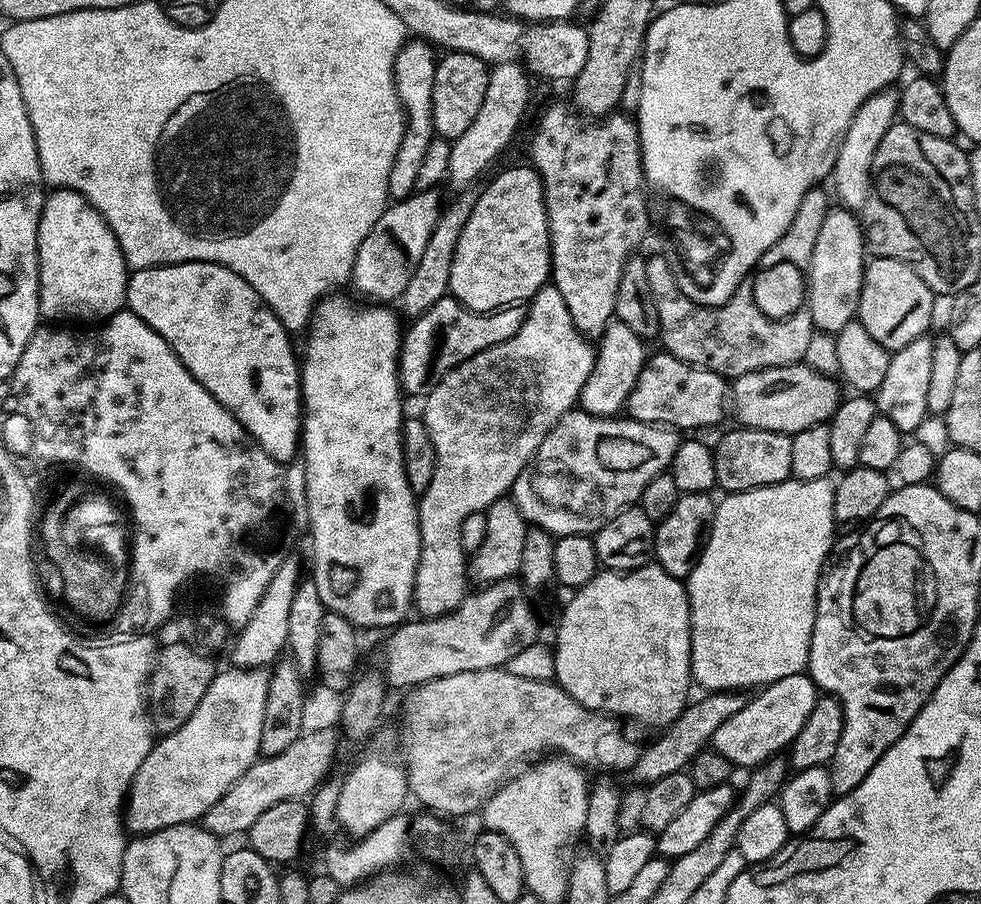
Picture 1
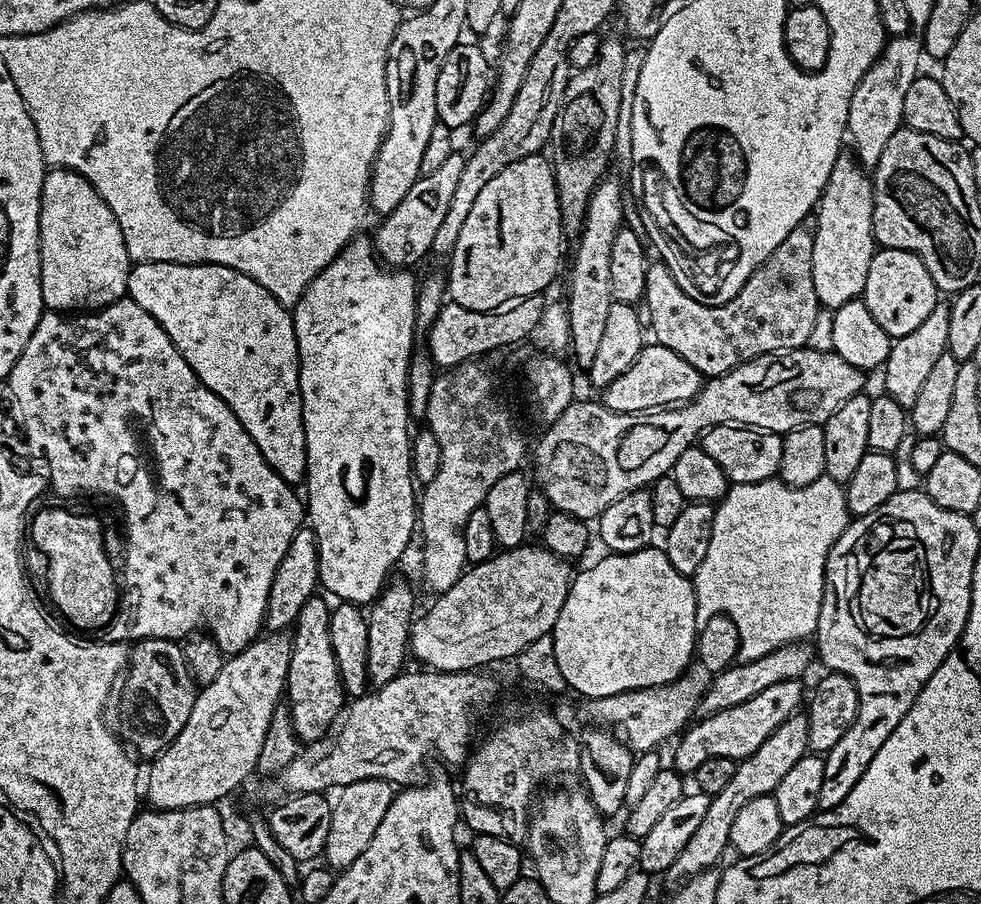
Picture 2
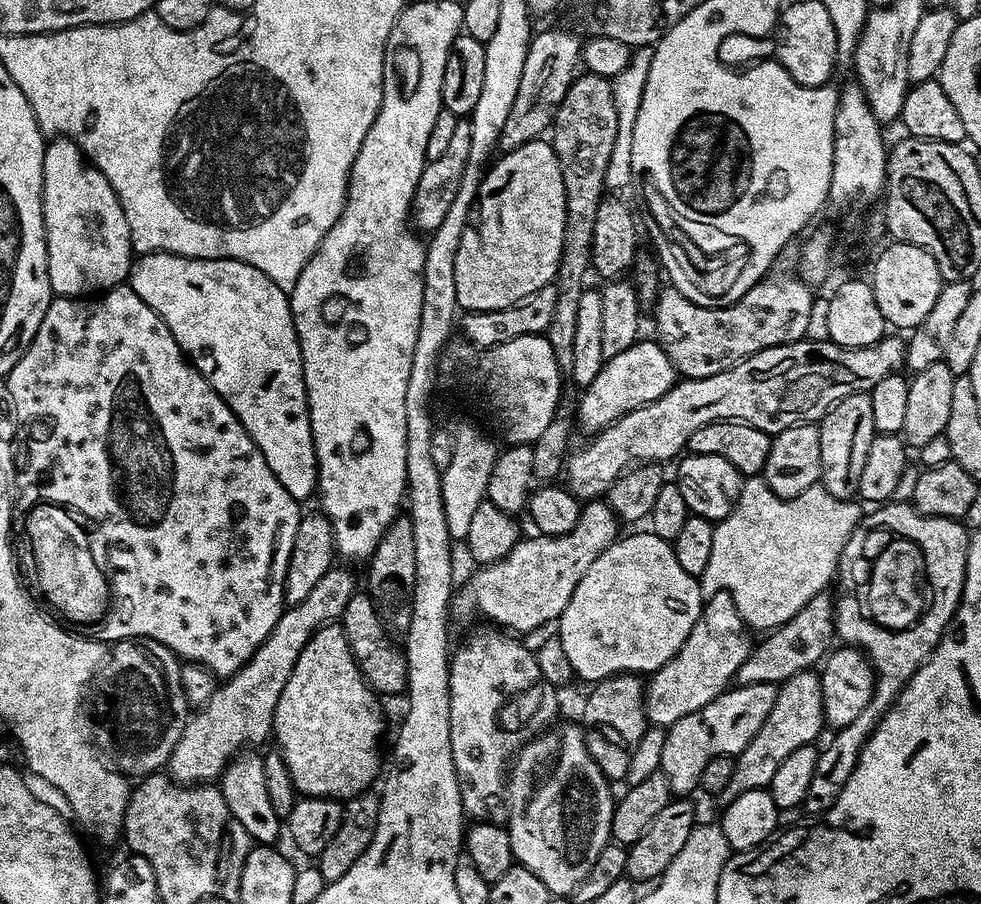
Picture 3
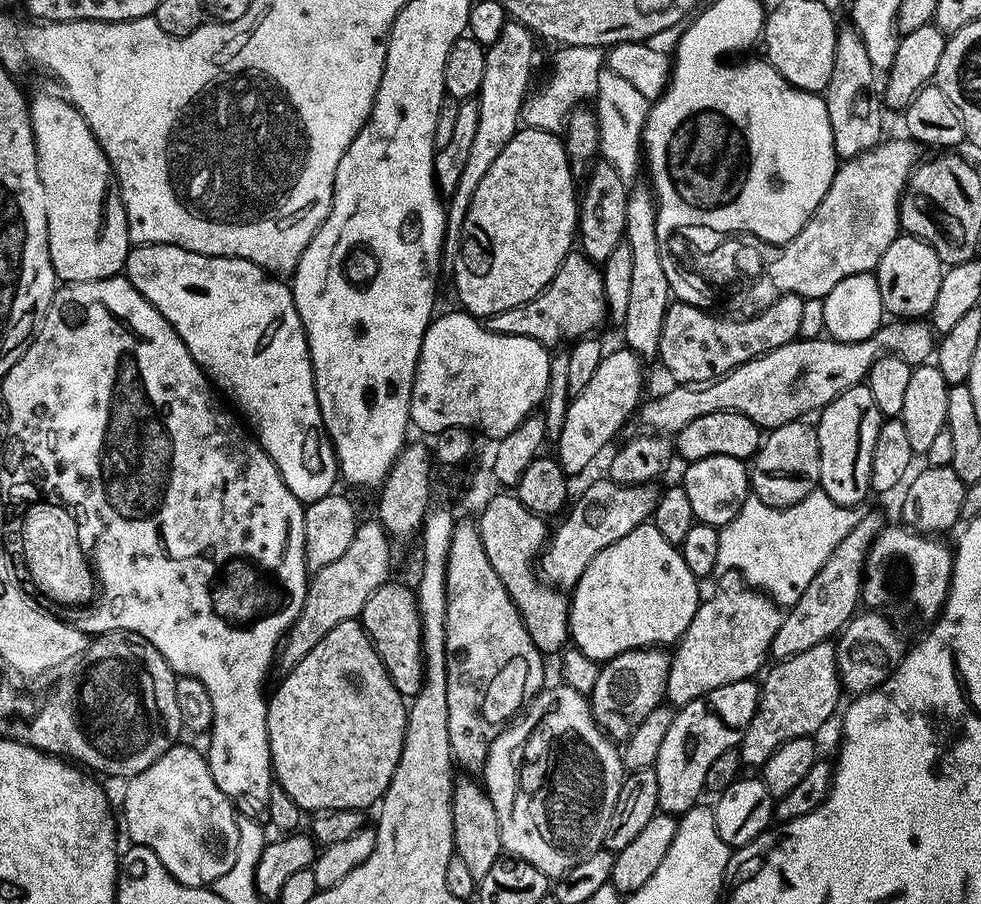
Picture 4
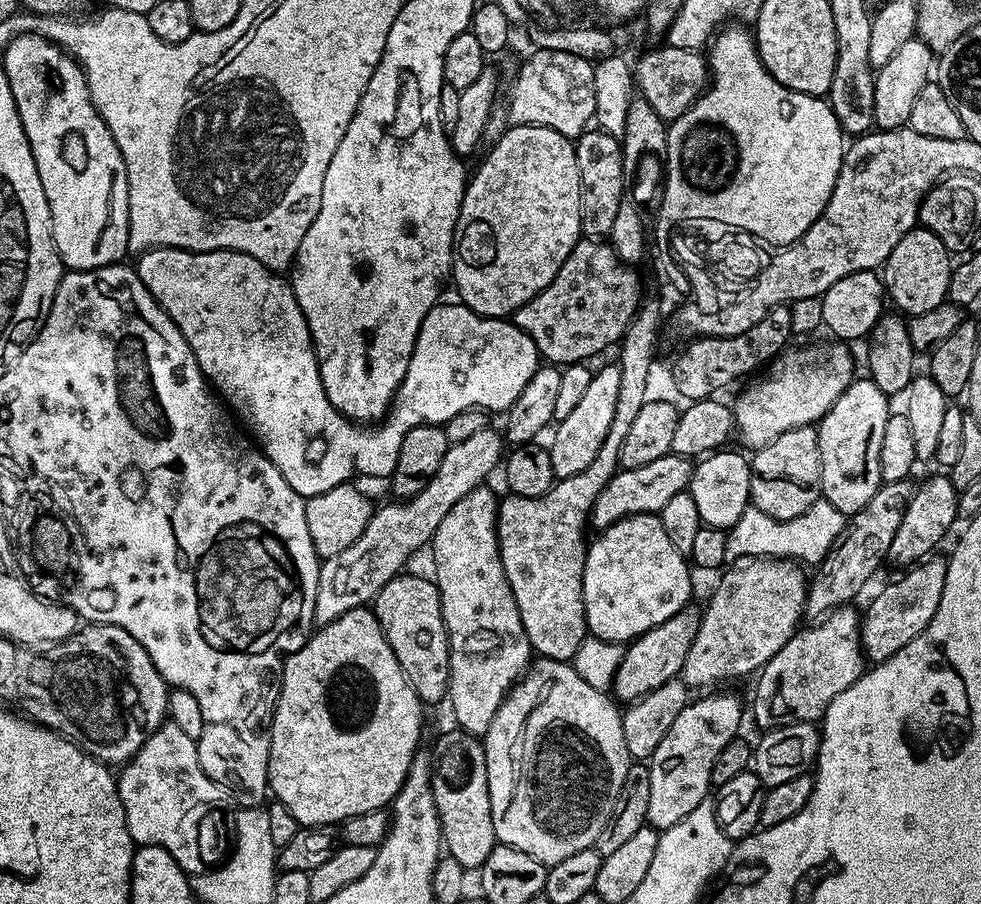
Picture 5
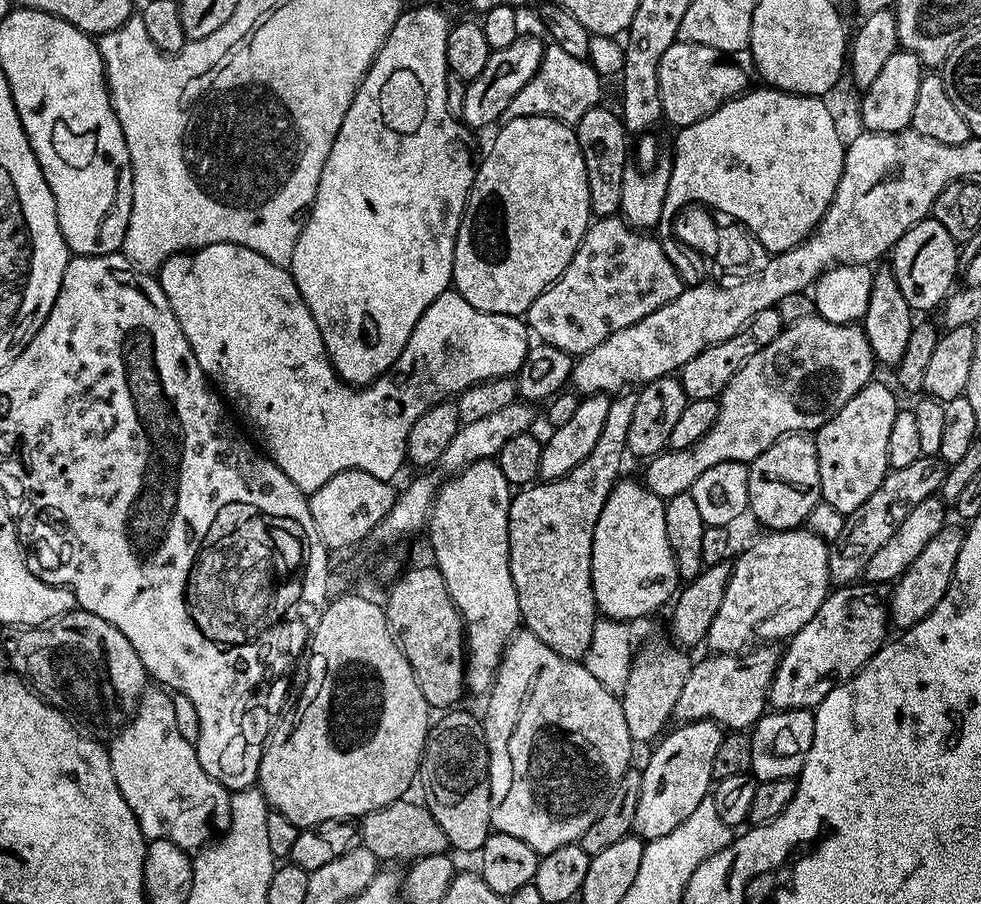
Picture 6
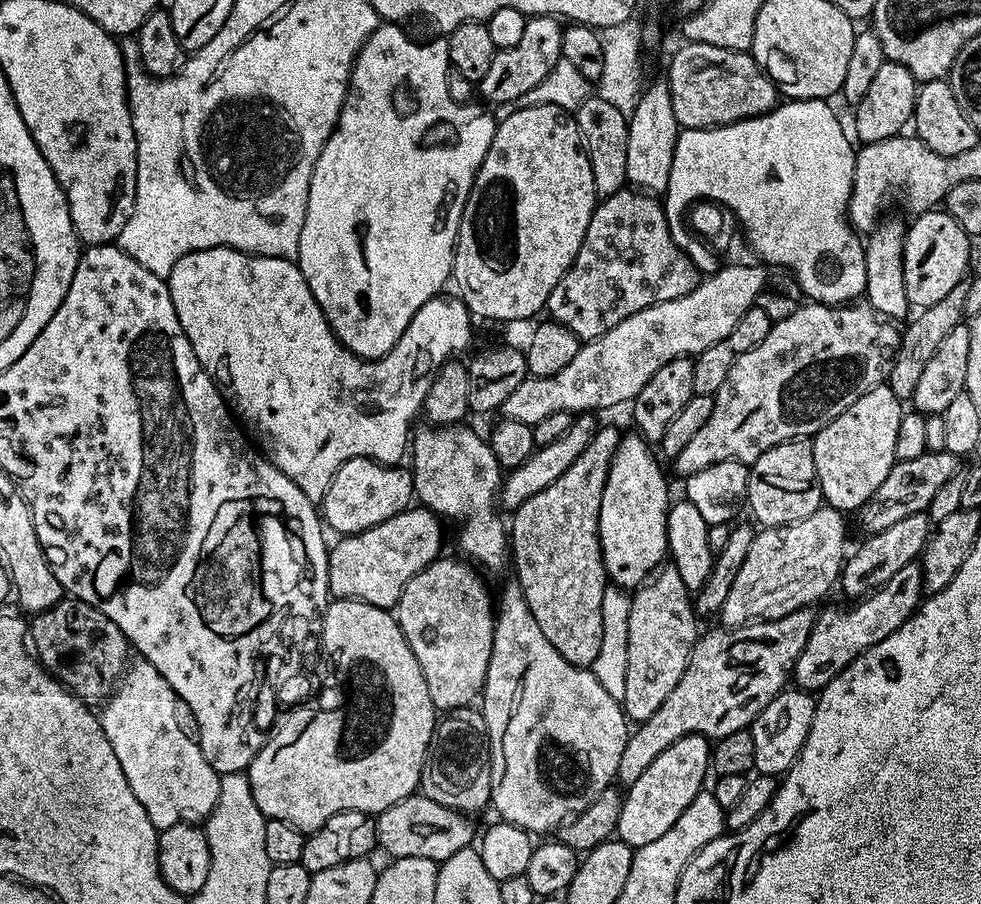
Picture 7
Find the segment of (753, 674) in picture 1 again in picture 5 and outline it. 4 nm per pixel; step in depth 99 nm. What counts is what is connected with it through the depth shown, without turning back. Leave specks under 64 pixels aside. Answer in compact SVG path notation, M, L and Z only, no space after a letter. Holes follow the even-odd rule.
M823 498L814 502L806 514L789 520L775 520L770 514L749 506L738 518L738 522L728 532L728 550L733 557L766 556L769 558L787 558L793 562L813 560L819 562L831 550L833 544L844 535L846 518L830 502Z

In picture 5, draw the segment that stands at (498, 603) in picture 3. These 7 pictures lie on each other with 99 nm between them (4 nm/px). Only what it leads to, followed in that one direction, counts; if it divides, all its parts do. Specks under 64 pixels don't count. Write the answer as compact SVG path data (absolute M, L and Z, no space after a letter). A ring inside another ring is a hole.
M669 454L657 458L654 462L646 462L646 466L617 471L594 502L590 517L591 527L603 530L621 520L623 516L643 512L659 514L662 506L666 506L666 502L670 502L674 494L685 491L691 485L693 467L693 461L689 457Z

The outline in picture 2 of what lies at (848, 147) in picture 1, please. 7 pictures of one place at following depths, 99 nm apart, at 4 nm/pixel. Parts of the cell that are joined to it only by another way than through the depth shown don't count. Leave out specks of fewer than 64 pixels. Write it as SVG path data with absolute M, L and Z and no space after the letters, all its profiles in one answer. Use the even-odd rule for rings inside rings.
M919 35L893 36L885 43L875 64L862 74L862 80L850 98L848 111L847 135L852 136L852 148L860 167L865 170L875 169L878 158L882 158L882 150L886 150L886 142L904 124L902 105L906 93L921 75L920 56L922 57L922 40Z

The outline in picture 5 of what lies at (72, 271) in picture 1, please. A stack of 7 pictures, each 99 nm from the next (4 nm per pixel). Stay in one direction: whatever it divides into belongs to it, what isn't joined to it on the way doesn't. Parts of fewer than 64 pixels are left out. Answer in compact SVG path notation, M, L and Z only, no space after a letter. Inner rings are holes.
M36 32L15 36L3 48L2 56L2 67L6 70L24 133L34 154L38 178L50 206L52 237L61 265L73 272L81 272L121 263L129 255L126 162L122 150L118 150L114 134L110 134L106 122L92 105L84 69L59 44Z

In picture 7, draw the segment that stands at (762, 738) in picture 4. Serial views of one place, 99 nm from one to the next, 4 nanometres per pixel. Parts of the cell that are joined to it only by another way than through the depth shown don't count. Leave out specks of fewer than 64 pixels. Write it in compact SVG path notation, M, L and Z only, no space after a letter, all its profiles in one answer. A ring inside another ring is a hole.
M913 562L902 566L890 582L886 582L874 592L855 601L856 608L847 612L844 608L828 608L817 615L816 622L810 632L810 638L802 650L796 663L794 673L795 687L813 694L842 674L870 646L878 646L882 638L890 638L916 613L925 599L924 569L919 563Z

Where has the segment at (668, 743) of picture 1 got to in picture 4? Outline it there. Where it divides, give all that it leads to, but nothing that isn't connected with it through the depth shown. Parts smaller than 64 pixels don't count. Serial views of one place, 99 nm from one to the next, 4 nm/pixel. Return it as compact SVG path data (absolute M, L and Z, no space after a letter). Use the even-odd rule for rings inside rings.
M878 513L861 515L850 534L842 538L838 546L834 546L830 558L826 558L822 570L814 574L814 579L810 586L806 586L802 598L798 598L798 602L791 605L781 619L770 653L773 661L791 660L794 656L811 653L811 648L818 647L823 640L831 641L847 628L848 621L857 615L856 603L859 605L862 600L864 560L868 557L868 547L872 544L872 539L880 533L881 527L882 521Z

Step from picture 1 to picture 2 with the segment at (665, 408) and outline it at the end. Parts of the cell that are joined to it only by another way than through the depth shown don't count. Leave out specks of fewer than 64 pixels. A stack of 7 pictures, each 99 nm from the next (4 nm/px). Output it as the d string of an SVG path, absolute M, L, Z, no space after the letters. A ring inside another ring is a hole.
M655 342L645 343L638 358L626 370L626 374L618 374L614 382L610 382L602 390L602 403L612 412L630 412L647 414L673 406L679 406L693 400L702 387L702 377L686 358L678 358L674 350L666 350L666 346Z

